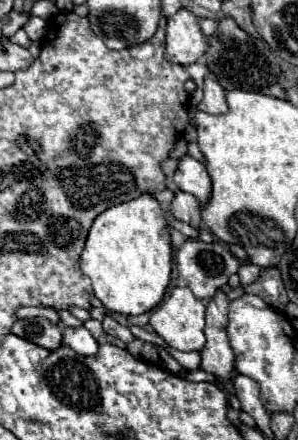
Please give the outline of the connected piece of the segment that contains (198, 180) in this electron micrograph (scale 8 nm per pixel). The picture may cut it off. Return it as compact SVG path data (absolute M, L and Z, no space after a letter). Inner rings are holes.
M185 155L179 161L179 167L175 171L175 179L173 181L175 181L175 185L181 191L187 191L187 193L195 195L201 205L205 205L209 201L211 177L209 177L205 165L199 163L197 159L193 159L191 155Z

